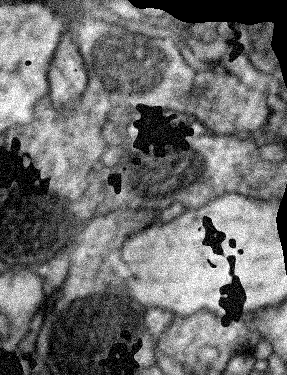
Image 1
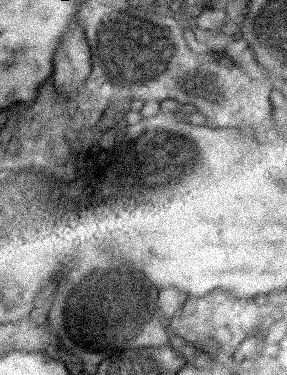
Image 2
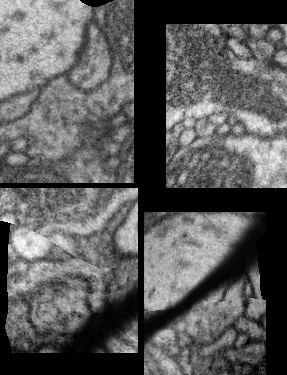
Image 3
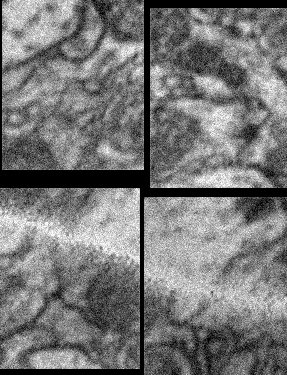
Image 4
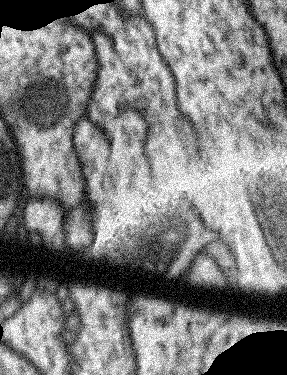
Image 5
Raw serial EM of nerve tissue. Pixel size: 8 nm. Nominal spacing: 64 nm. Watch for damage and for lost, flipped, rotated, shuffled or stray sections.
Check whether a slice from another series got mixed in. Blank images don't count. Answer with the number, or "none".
5

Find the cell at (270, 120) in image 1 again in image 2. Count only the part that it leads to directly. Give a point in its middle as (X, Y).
(282, 122)

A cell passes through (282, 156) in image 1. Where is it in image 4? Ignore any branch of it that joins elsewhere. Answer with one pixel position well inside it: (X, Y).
(253, 118)

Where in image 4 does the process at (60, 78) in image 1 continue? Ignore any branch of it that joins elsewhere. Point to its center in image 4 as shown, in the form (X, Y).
(85, 43)

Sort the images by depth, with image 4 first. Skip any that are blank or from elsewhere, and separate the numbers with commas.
4, 3, 2, 1

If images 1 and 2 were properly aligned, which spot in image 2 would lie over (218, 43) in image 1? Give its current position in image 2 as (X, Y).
(224, 35)

